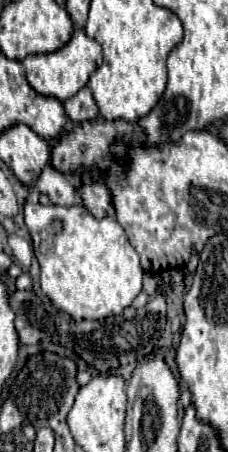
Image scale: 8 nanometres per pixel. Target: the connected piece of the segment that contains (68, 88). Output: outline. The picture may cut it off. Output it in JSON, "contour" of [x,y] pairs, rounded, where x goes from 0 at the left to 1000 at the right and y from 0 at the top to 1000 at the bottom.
{"contour":[[[351,62],[325,66],[307,93],[228,115],[228,119],[158,119],[158,124],[114,124],[96,133],[96,142],[114,146],[114,168],[132,190],[175,208],[175,212],[228,212],[263,226],[316,217],[351,195],[368,195],[386,186],[395,164],[412,164],[439,150],[447,137],[447,102],[386,84]]]}

